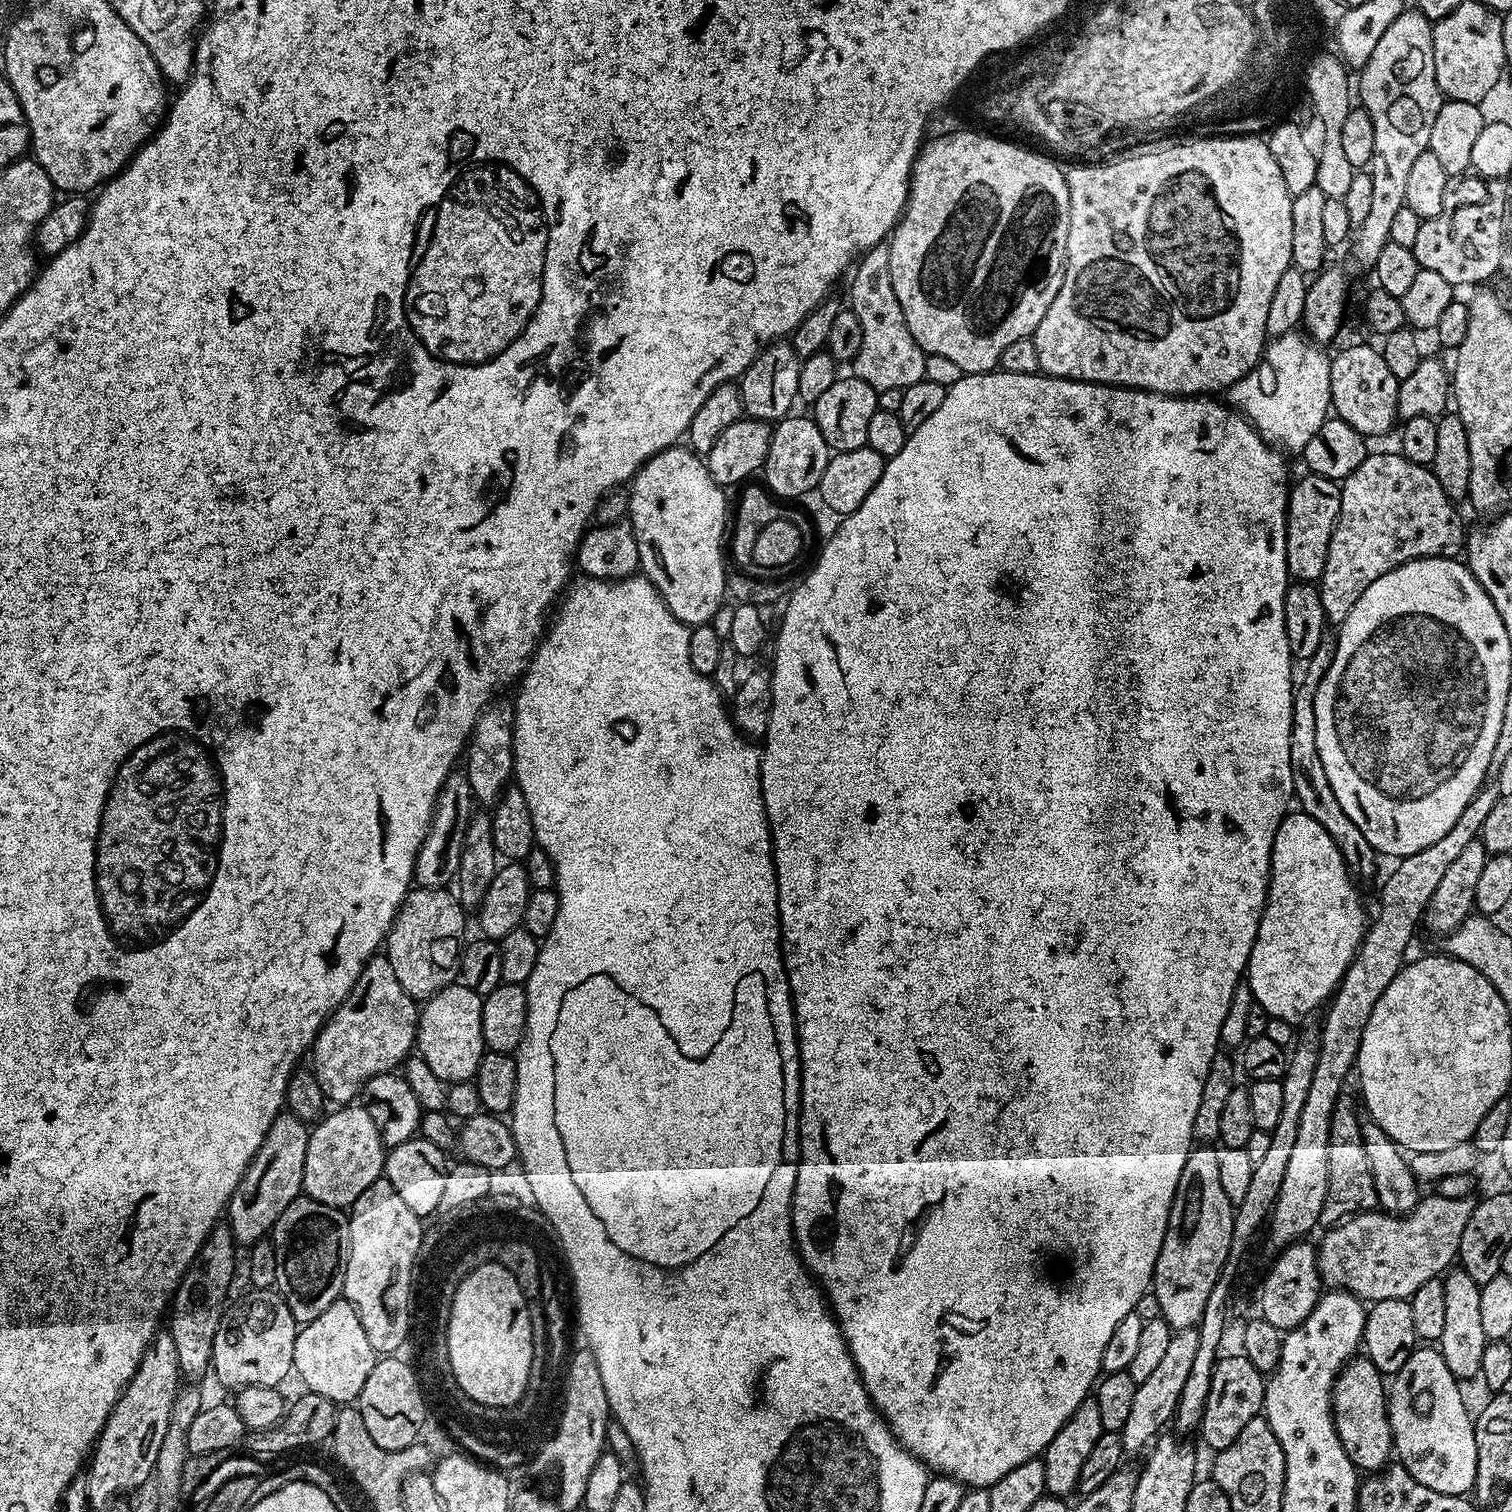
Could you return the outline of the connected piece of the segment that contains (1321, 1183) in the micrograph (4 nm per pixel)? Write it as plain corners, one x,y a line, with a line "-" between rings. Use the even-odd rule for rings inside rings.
1496,782
1485,783
1468,803
1466,810
1462,810
1458,822
1454,822
1454,826
1450,826
1450,830
1446,830
1446,834
1442,834
1438,842
1426,846
1426,850
1418,850
1397,859
1396,869
1384,880
1384,889
1380,892
1380,909
1373,920
1371,917
1364,941
1360,943
1352,965
1332,993
1327,1005
1328,1013
1324,1016
1324,1028
1319,1029
1318,1066
1314,1066
1314,1079
1306,1093
1302,1118
1298,1118
1298,1135
1290,1153
1286,1174
1282,1178
1282,1190
1278,1190
1276,1204
1266,1224
1268,1244
1273,1250
1303,1241
1307,1237
1304,1235
1320,1224
1322,1206
1326,1202
1326,1186
1330,1182
1330,1118
1334,1114
1334,1106
1345,1091
1344,1083
1347,1082
1348,1075
1353,1075
1366,1022
1370,1022
1370,1014
1374,1014
1378,998
1386,994
1386,986
1394,982
1394,978
1404,967
1404,955
1412,944
1412,935
1415,934
1416,927
1421,927
1424,911
1430,898
1434,898
1434,890
1438,890
1438,882
1442,882
1442,874
1446,874
1446,869
1458,859
1459,852
1479,837
1482,822
1486,822
1494,802
1498,802
1501,794
1502,788

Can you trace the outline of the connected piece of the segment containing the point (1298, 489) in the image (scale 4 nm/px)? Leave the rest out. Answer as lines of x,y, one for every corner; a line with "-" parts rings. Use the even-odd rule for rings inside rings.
1304,474
1300,481
1291,485
1288,494
1288,521
1286,522
1286,566
1288,567
1288,575
1296,582
1319,582
1322,574
1326,570
1326,554
1330,550
1330,538
1336,529
1336,519
1340,513
1340,484
1335,480
1326,478
1325,476
1313,476
1311,474

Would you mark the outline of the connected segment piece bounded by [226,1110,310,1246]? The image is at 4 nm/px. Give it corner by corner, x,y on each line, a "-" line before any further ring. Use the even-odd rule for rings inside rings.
288,1110
281,1111
274,1118
270,1130
266,1130
262,1146
258,1146
228,1200
226,1223
237,1245
251,1246
265,1239
278,1222
282,1210
286,1210
290,1202
301,1199
309,1131
309,1125

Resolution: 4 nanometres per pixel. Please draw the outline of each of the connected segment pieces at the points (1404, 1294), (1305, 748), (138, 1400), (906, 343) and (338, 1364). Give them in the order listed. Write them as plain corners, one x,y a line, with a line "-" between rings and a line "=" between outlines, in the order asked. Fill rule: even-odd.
1435,1194
1425,1195
1416,1209
1406,1216
1391,1216
1383,1210
1359,1212
1347,1220
1329,1227
1316,1248
1316,1268
1320,1279
1329,1289
1351,1292
1365,1302
1375,1302
1386,1298
1408,1300
1422,1282
1447,1273
1453,1267
1460,1254
1462,1233
1466,1231
1466,1222
1475,1210
1477,1201
1472,1196
1466,1198
1442,1198
=
1326,634
1319,643
1318,650
1307,660
1304,677
1299,677
1292,693
1292,721
1290,722
1290,766
1292,767
1292,794
1299,811
1310,814
1330,838
1334,838
1334,846
1342,854
1348,871
1353,877
1372,876
1376,872
1376,849
1366,842
1366,834
1358,826
1354,826
1354,818
1342,810
1338,797
1330,786
1330,778
1326,778
1326,770
1322,767
1322,754
1318,754
1318,718
1314,718
1314,698
1318,694
1318,686
1322,686
1322,678
1326,670
1330,670
1330,662
1337,653
1336,636
=
160,1330
152,1337
142,1354
142,1362
138,1362
138,1370
134,1378
124,1388
123,1394
116,1400
114,1410
100,1431
100,1436
90,1453
86,1464
88,1482
88,1503
93,1509
111,1505
112,1501
123,1497
124,1492
132,1492
140,1488
149,1479
153,1479
156,1470
158,1450
162,1450
162,1437
166,1434
166,1426
170,1426
170,1410
174,1406
176,1389
181,1387
182,1377
178,1366
178,1352
174,1350
174,1338
171,1331
=
875,244
869,252
864,253
851,276
850,310
858,322
862,322
862,346
855,360
851,361
851,371
877,392
914,386
914,382
924,379
926,353
918,346
918,342
914,342
914,334
910,334
910,326
906,326
898,294
894,294
894,286
890,282
888,244
=
341,1298
326,1306
326,1310
318,1314
318,1318
314,1318
297,1331
292,1366
295,1375
300,1375
307,1391
322,1394
337,1405
344,1406
359,1397
377,1359
378,1353
366,1339
366,1330
362,1330
362,1322
354,1306

